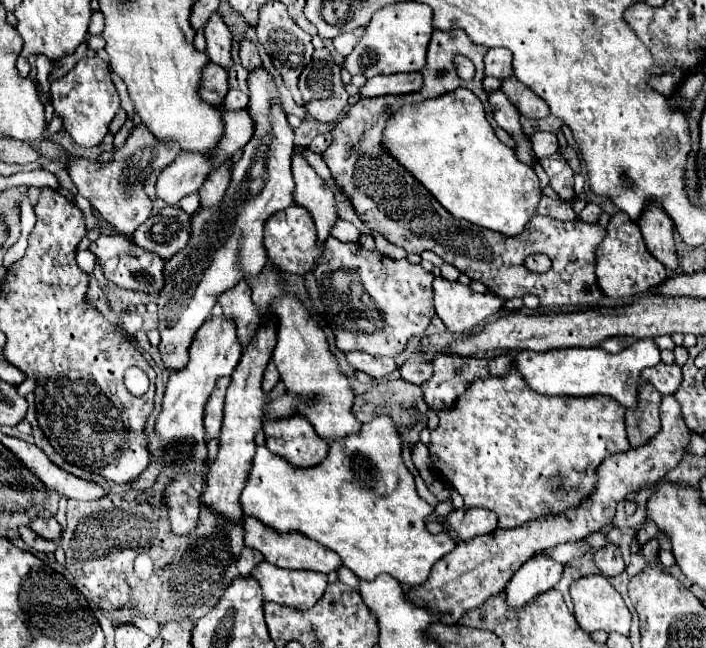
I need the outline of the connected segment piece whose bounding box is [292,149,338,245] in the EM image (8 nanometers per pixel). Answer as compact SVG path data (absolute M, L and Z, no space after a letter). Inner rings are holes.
M298 153L292 157L292 177L296 183L294 189L294 201L296 205L302 205L308 209L308 213L314 219L318 243L322 245L332 231L332 225L338 219L338 207L334 199L332 187L322 181L316 171L308 165L308 161Z

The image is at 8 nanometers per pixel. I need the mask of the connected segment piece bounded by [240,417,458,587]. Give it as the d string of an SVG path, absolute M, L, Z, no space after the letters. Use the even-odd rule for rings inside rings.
M374 417L368 425L360 427L358 435L348 435L344 441L332 443L326 461L310 469L292 469L282 457L272 455L266 445L256 447L252 473L248 475L240 503L244 515L252 515L282 533L300 531L336 551L344 565L362 581L372 581L380 573L388 573L400 583L412 587L422 585L428 579L432 565L448 555L458 543L450 533L428 533L426 517L434 513L434 507L416 493L414 475L402 461L400 437L396 437L396 429L392 429L388 417Z

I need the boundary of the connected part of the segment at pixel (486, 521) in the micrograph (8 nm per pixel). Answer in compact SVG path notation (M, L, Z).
M462 507L452 511L446 517L446 527L454 529L458 533L458 537L462 541L468 541L476 535L484 535L484 533L492 533L496 529L496 513L488 511L488 509L480 509L480 507Z

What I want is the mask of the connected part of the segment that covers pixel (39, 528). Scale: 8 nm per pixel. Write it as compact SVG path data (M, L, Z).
M38 517L38 519L34 519L30 523L30 527L32 527L32 531L36 531L44 539L58 539L60 533L62 533L62 527L60 527L60 523L54 517L50 517L50 519Z

